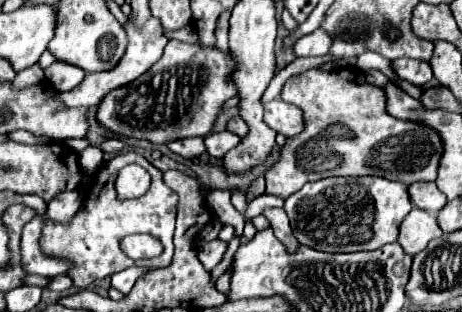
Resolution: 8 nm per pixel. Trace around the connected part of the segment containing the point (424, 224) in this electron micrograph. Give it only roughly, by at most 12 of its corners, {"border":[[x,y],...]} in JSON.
{"border":[[413,208],[399,244],[411,256],[443,236],[437,218]]}

